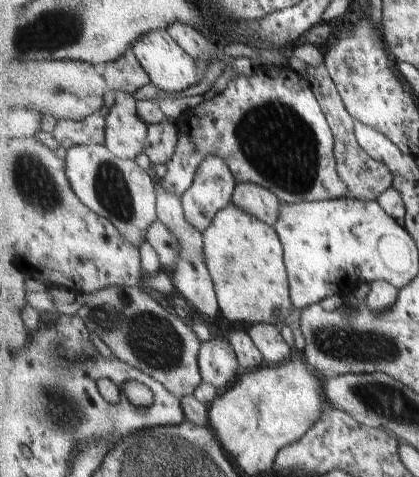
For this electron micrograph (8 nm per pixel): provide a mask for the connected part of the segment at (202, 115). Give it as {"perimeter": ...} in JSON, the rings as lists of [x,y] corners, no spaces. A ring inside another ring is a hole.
{"perimeter":[[[258,65],[254,75],[236,75],[225,88],[211,96],[194,111],[179,120],[180,135],[174,157],[167,163],[166,175],[159,179],[162,187],[182,199],[198,177],[198,169],[210,155],[218,155],[231,168],[238,182],[252,182],[278,195],[283,203],[323,202],[351,197],[348,185],[338,175],[334,153],[335,139],[321,103],[306,79],[288,68],[266,69]]]}

